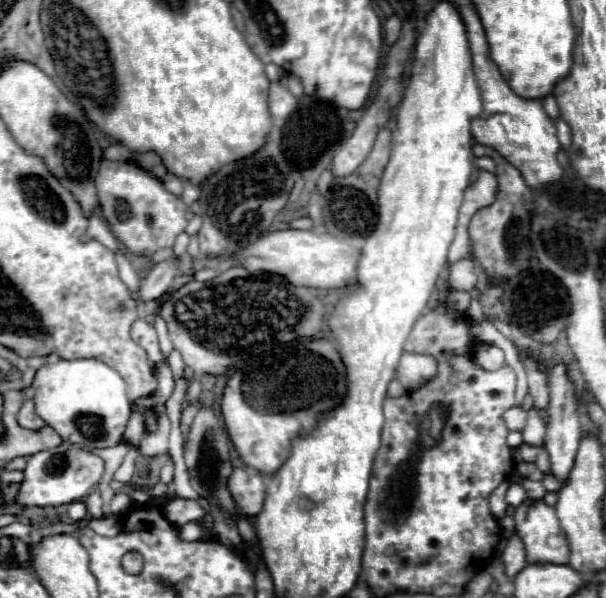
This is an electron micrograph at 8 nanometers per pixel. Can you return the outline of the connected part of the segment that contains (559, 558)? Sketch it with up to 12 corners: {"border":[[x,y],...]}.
{"border":[[526,499],[512,517],[528,563],[568,563],[554,507]]}

